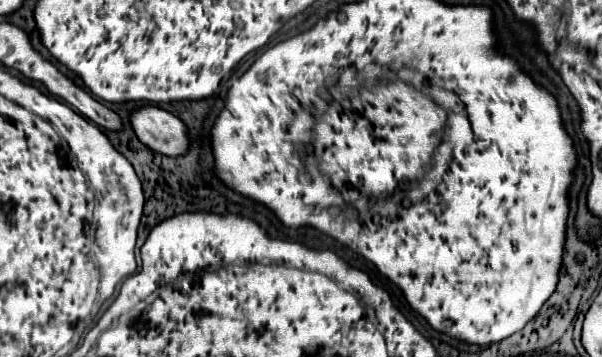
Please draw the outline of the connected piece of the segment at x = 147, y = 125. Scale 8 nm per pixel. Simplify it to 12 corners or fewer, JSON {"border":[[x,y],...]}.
{"border":[[157,106],[131,114],[137,138],[159,154],[189,152],[187,126]]}

